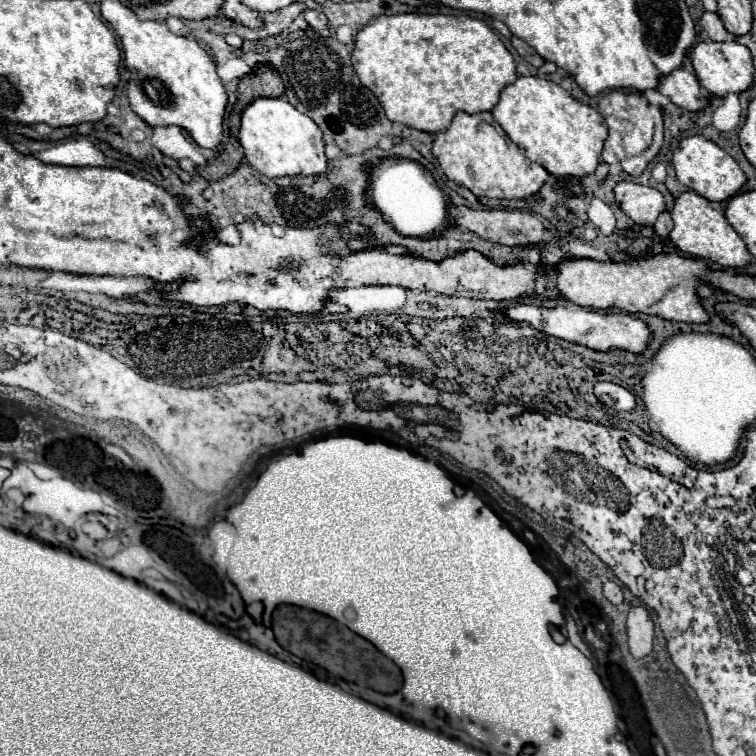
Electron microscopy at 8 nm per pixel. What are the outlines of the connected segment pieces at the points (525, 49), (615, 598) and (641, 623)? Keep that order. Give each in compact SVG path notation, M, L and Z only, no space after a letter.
M511 36L511 44L513 44L513 48L519 52L519 56L525 58L531 66L539 68L539 66L543 64L543 60L537 56L537 52L535 52L525 40L521 40L521 38L517 38L517 36Z
M607 580L607 582L603 584L603 596L605 596L611 604L615 604L615 606L619 606L619 604L623 602L623 592L621 592L621 588L619 588L615 582L611 582L611 580Z
M633 606L627 614L627 642L633 658L645 658L653 648L653 622L643 606Z

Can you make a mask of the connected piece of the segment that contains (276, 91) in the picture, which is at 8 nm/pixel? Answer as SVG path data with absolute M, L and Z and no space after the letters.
M265 64L255 68L245 78L241 78L235 108L245 108L257 98L279 98L283 94L285 94L285 86L279 72Z

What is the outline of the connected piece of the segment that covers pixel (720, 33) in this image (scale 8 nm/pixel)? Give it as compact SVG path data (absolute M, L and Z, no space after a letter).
M705 12L703 18L699 20L699 26L705 30L709 40L713 40L713 42L731 42L731 40L735 40L735 36L725 30L723 22L719 20L719 16L715 12Z

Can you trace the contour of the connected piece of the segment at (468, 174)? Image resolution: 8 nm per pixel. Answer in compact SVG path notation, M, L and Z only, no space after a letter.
M457 112L449 130L435 134L433 154L439 160L445 176L455 184L469 188L477 198L487 196L497 200L521 200L537 194L549 178L549 172L543 166L531 164L527 156L509 140L503 128L493 120L491 112Z

